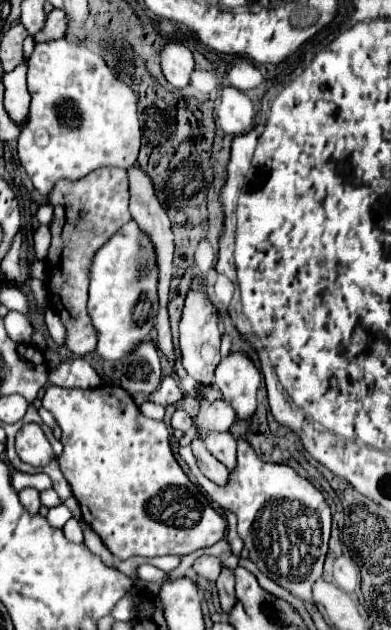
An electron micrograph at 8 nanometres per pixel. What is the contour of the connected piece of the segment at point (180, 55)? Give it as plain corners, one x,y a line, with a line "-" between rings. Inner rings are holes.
167,43
161,49
161,71
173,87
177,87
177,89
187,87
193,67
195,67
193,53
185,45

